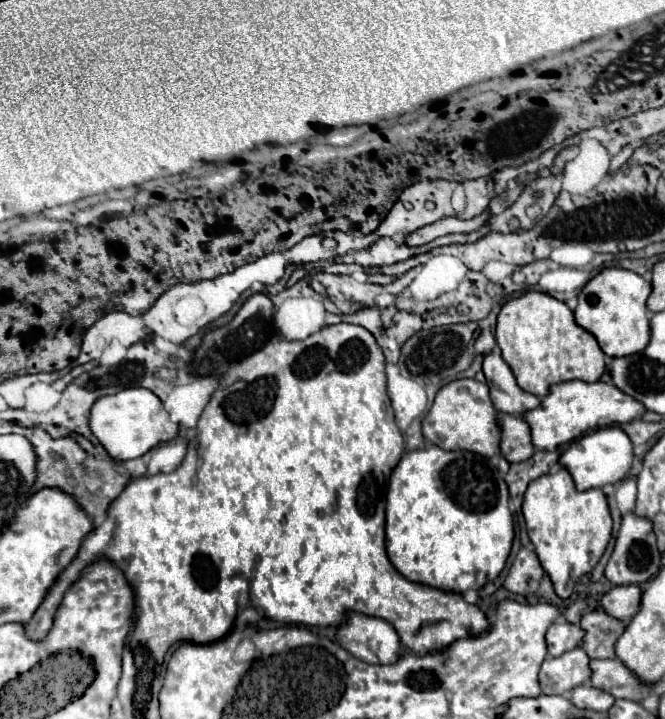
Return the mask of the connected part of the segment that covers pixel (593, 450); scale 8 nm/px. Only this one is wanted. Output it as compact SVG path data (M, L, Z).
M612 426L612 428L600 428L596 432L584 434L582 438L574 440L560 456L560 464L570 472L576 490L584 492L590 488L604 488L606 484L616 484L620 482L626 472L630 470L632 464L632 442L630 438L624 434L624 430L620 426Z

